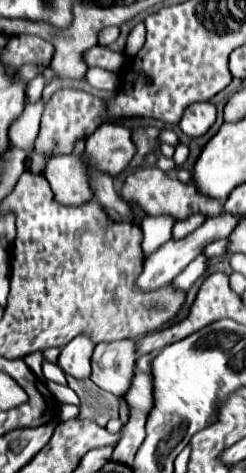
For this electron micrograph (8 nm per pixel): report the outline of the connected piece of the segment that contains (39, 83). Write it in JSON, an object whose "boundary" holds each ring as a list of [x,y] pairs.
{"boundary":[[[42,75],[28,81],[26,83],[26,99],[28,99],[28,103],[36,103],[40,99],[40,95],[42,95],[42,89],[44,89],[44,77]]]}

